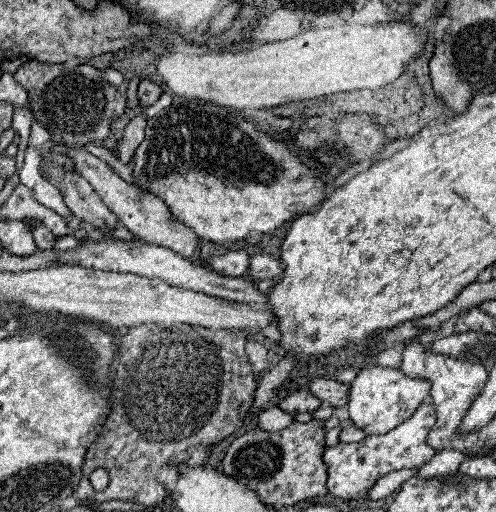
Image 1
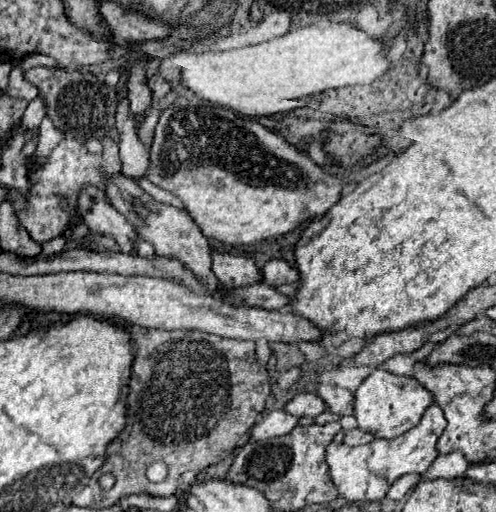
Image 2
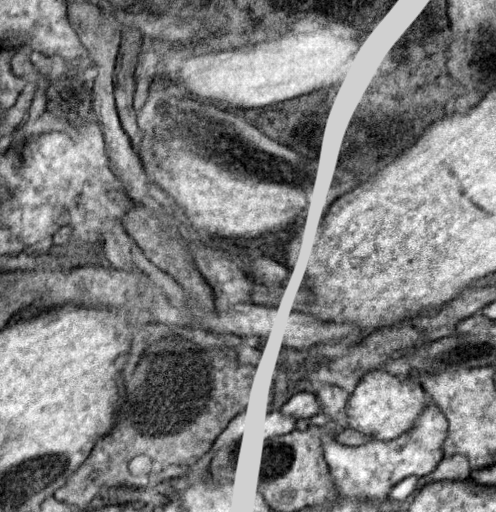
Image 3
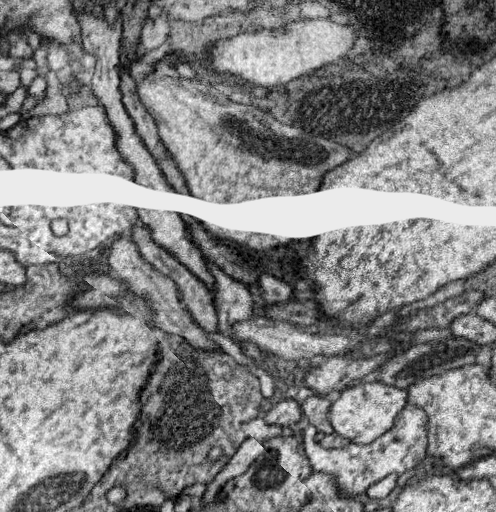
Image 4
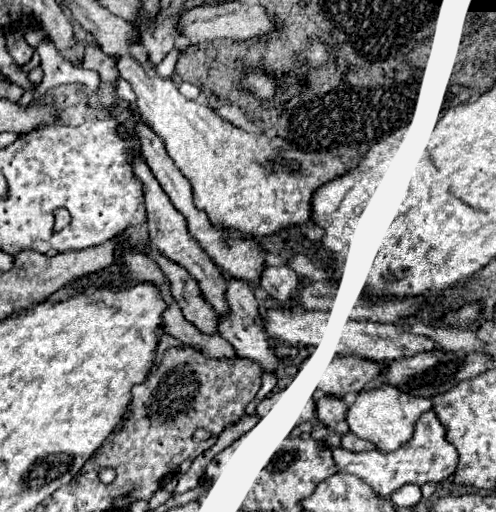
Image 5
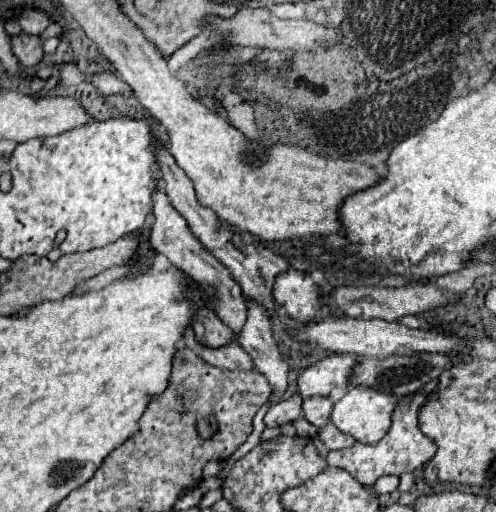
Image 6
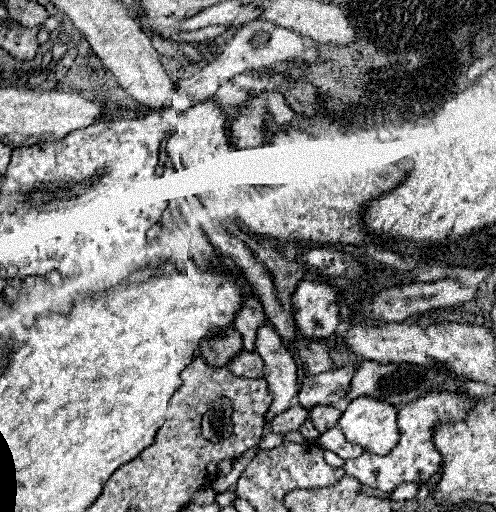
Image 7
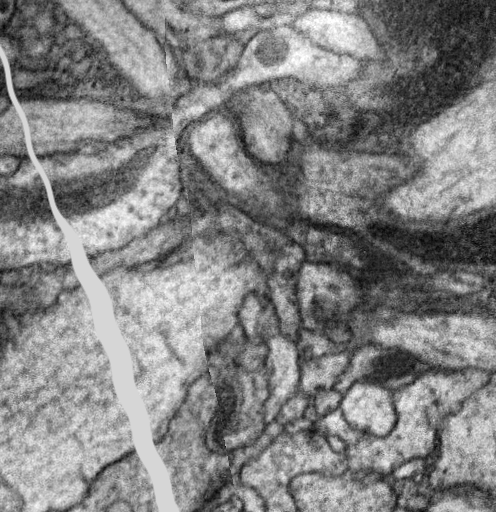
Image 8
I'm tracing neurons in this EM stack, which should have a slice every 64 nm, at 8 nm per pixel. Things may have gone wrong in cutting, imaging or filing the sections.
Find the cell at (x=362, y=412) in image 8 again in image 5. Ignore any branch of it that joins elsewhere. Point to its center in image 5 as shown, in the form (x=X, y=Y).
(x=386, y=417)

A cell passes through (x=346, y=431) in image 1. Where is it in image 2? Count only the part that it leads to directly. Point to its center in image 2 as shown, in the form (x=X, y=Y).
(x=354, y=438)

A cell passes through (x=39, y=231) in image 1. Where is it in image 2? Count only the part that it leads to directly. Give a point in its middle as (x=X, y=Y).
(x=56, y=245)

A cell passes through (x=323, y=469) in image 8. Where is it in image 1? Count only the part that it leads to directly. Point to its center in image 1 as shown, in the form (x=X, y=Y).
(x=285, y=467)

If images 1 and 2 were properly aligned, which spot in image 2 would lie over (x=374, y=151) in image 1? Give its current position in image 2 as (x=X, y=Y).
(x=382, y=154)

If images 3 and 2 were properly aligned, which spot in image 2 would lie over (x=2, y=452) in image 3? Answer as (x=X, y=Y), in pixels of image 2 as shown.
(x=20, y=459)

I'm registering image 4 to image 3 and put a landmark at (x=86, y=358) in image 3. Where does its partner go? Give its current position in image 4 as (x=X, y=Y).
(x=97, y=371)

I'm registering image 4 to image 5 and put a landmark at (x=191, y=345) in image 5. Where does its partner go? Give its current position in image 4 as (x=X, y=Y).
(x=196, y=351)

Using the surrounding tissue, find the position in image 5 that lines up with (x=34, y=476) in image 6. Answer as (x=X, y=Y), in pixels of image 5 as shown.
(x=25, y=471)

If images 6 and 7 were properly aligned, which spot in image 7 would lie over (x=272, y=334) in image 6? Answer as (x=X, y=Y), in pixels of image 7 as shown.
(x=281, y=338)

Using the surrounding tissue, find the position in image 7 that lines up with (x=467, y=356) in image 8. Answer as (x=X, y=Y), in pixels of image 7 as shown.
(x=471, y=370)

